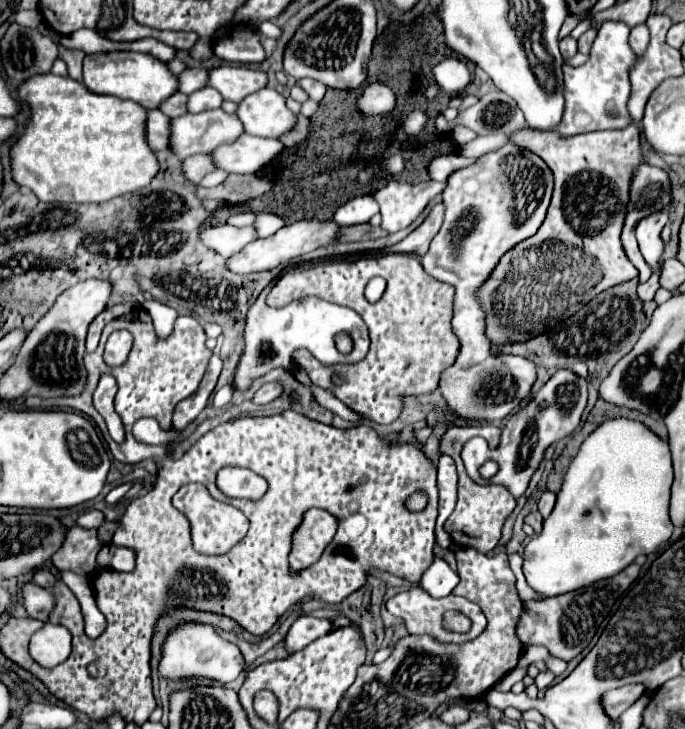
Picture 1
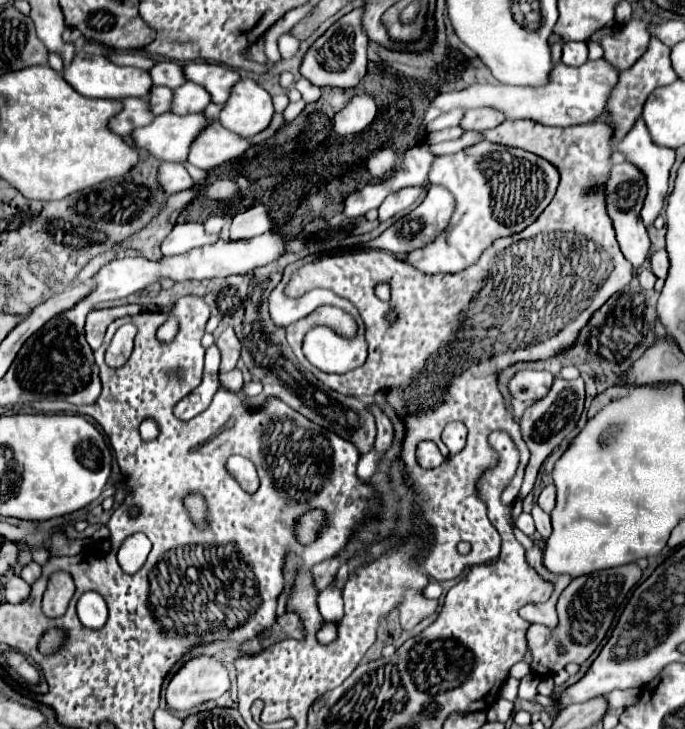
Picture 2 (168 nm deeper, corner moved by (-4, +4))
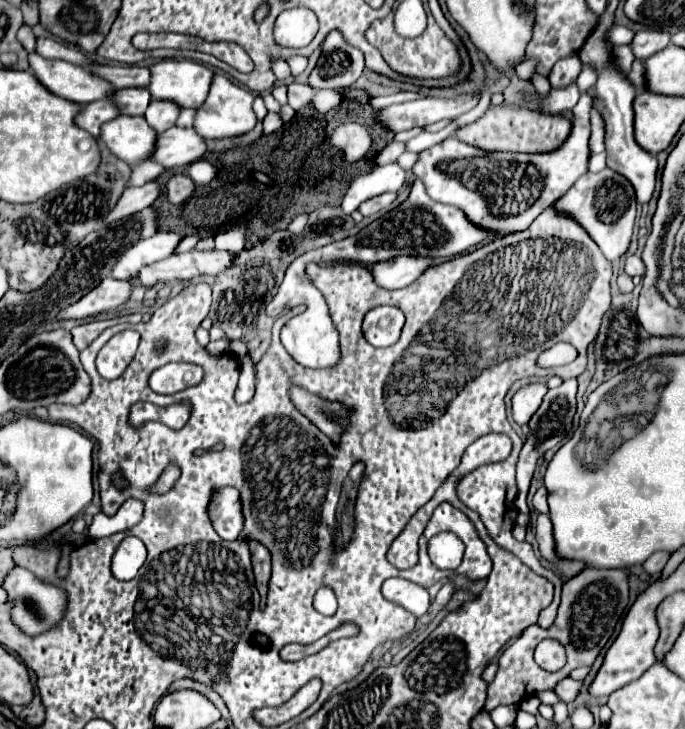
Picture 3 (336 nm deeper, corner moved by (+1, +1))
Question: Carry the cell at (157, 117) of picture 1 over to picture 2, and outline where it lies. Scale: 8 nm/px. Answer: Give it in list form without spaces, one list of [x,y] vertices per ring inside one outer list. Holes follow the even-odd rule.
[[[122,99],[122,111],[108,121],[108,129],[120,137],[130,137],[132,129],[148,125],[152,119],[146,99]]]

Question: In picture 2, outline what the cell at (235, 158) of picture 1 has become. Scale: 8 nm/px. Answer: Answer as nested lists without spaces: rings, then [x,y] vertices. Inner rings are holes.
[[[214,123],[202,129],[202,135],[194,139],[188,163],[206,171],[216,169],[222,163],[240,157],[248,147],[250,143],[244,137],[238,137],[236,133],[224,129],[220,123]]]

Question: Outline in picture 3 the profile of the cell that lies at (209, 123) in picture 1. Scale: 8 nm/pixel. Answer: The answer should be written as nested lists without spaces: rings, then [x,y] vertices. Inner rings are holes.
[[[119,116],[111,120],[101,128],[101,138],[117,158],[131,166],[149,160],[157,144],[157,132],[143,116]]]

